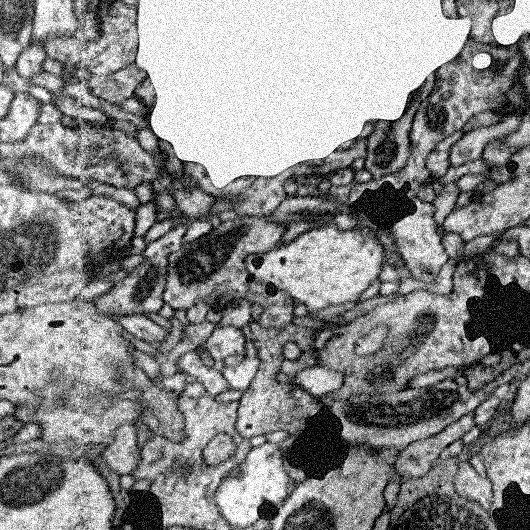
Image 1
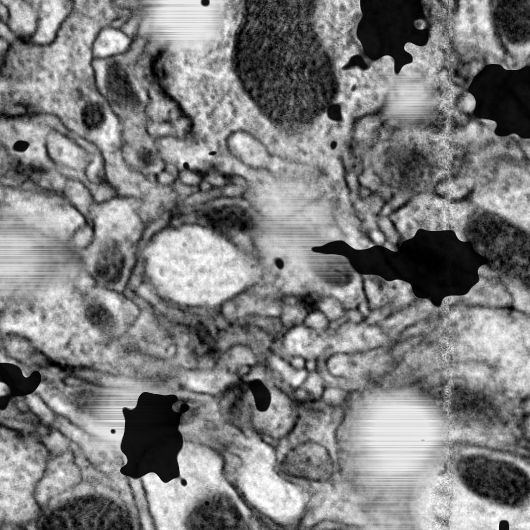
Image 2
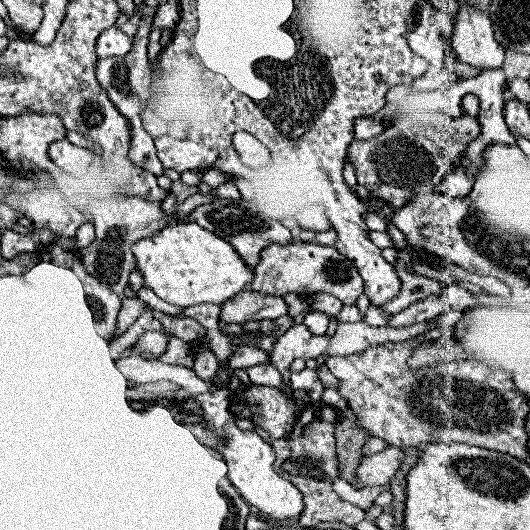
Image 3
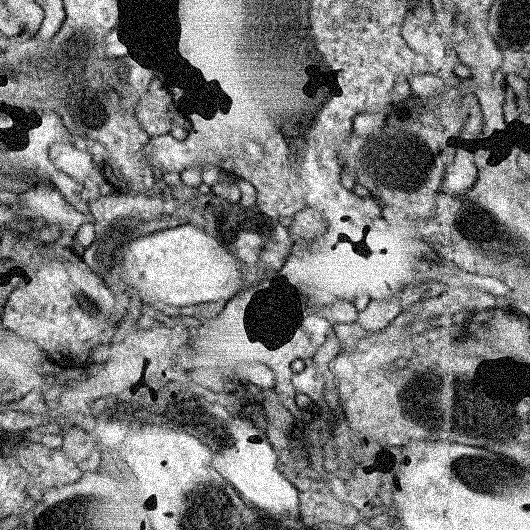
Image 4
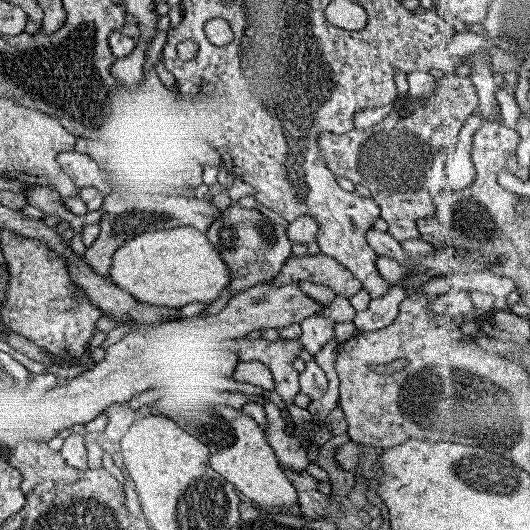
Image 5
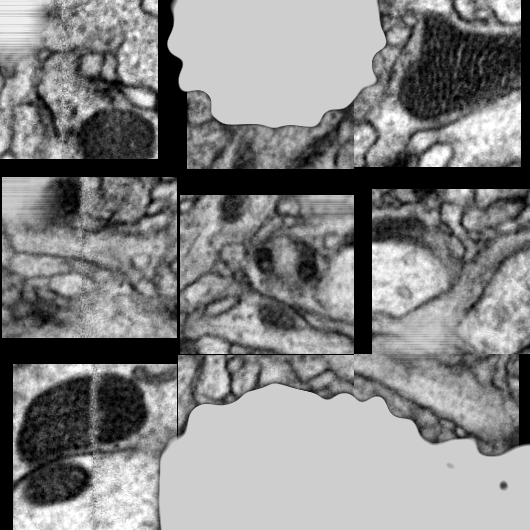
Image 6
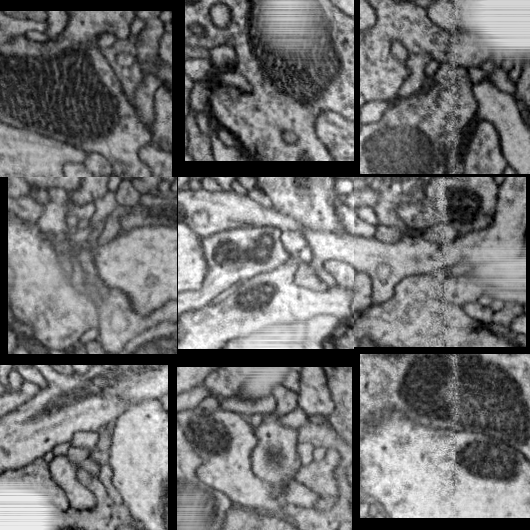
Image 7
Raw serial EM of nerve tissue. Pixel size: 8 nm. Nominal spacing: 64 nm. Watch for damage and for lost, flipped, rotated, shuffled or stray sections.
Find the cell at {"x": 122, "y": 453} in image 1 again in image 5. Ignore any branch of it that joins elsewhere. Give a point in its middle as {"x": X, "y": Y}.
{"x": 358, "y": 497}

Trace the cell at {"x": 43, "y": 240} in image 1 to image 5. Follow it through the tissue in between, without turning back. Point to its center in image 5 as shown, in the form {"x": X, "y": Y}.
{"x": 482, "y": 217}

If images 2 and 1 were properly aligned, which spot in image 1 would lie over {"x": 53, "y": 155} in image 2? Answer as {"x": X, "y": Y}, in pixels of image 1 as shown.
{"x": 476, "y": 155}

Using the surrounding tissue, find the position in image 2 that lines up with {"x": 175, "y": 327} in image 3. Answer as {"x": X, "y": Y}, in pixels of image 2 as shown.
{"x": 175, "y": 327}

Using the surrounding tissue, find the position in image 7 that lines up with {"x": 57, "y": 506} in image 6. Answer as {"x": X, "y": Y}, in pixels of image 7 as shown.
{"x": 490, "y": 484}

